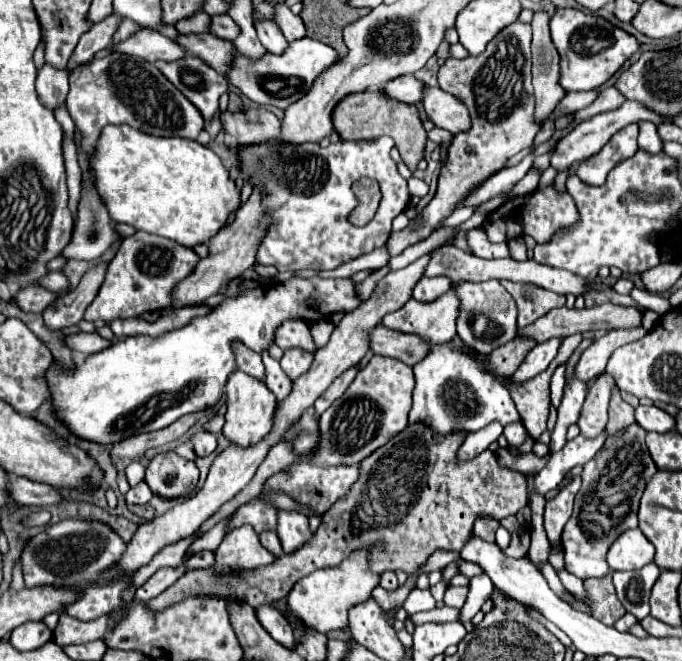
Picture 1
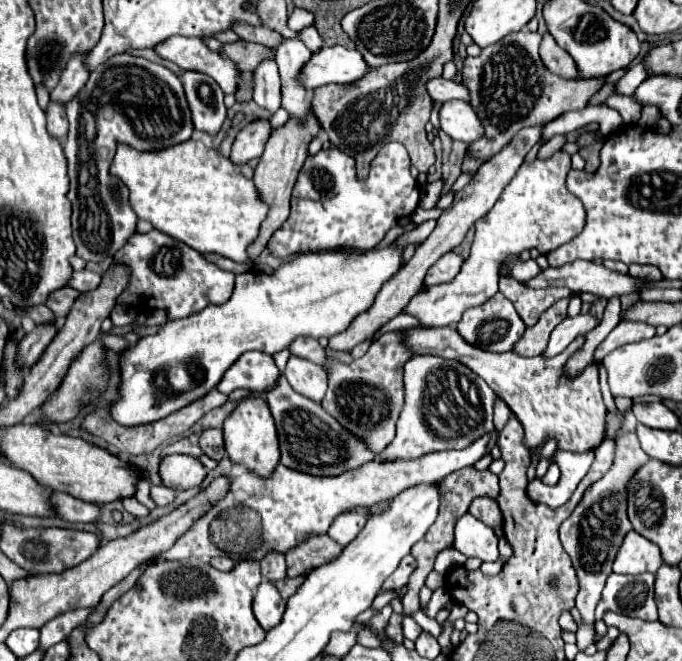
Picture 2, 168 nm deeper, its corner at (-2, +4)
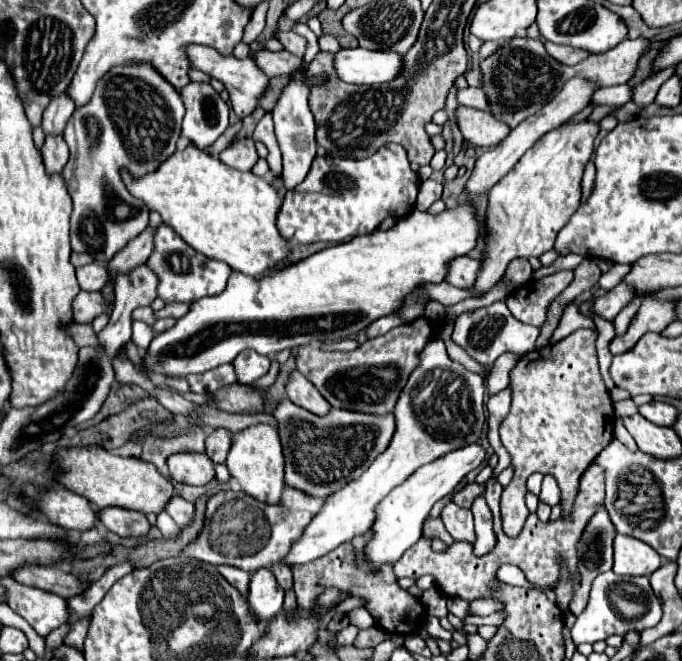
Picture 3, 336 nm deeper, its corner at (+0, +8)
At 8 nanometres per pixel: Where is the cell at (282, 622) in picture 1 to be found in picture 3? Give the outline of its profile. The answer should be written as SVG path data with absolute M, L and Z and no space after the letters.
M266 567L258 569L252 575L248 587L248 603L258 615L258 619L262 623L270 621L274 615L282 611L282 601L284 601L284 589L276 583L270 569Z

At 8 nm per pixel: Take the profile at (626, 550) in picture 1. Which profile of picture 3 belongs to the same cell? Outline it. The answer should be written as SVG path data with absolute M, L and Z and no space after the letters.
M618 535L614 539L614 573L652 575L662 565L662 557L640 539Z

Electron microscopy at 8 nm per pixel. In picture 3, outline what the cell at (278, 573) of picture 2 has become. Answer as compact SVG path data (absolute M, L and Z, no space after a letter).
M276 563L276 565L270 567L270 571L274 573L274 577L276 577L276 581L278 581L278 585L280 585L282 589L290 589L290 587L292 587L290 567L286 567L284 563Z

